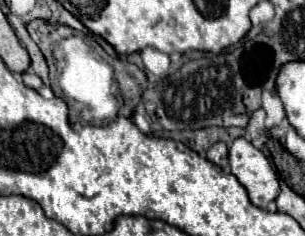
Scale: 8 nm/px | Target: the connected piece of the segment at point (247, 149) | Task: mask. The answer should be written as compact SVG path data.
M237 138L229 148L229 166L231 174L245 186L249 200L267 208L271 200L279 194L279 178L267 160L267 156L255 148L247 138Z

